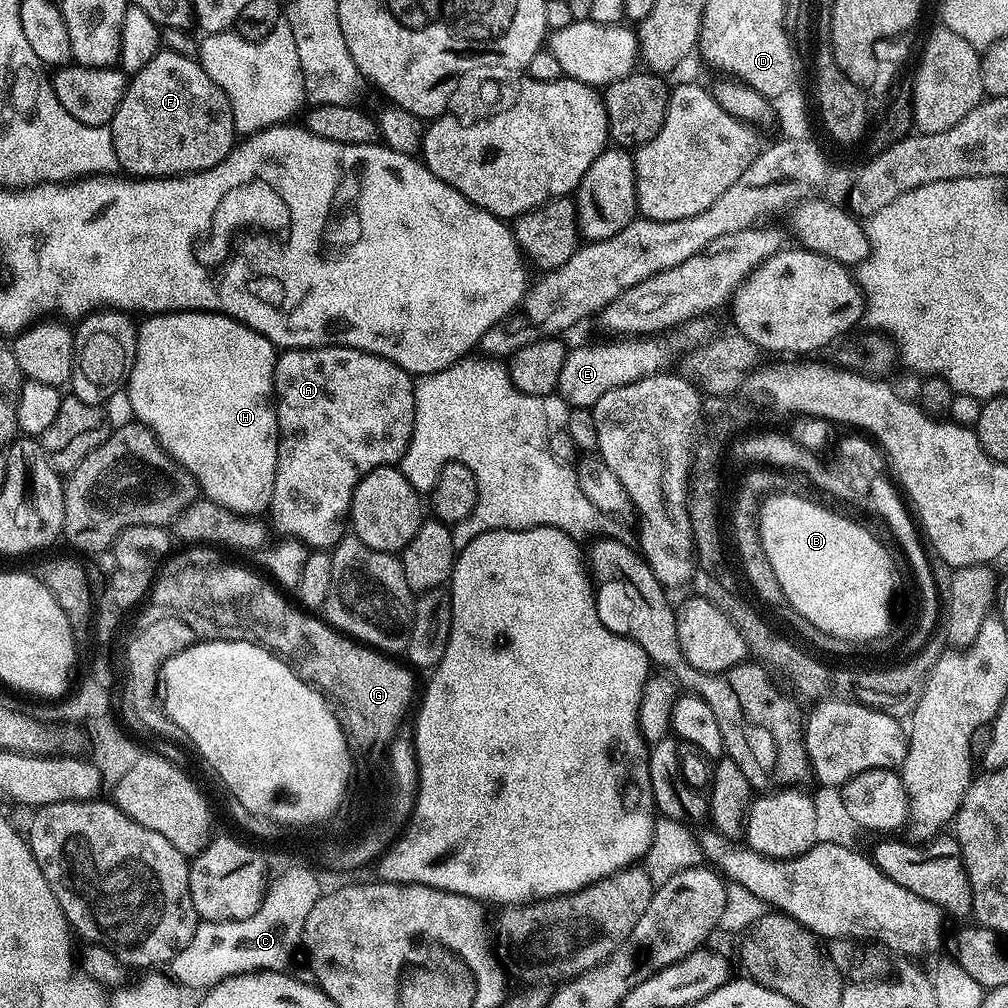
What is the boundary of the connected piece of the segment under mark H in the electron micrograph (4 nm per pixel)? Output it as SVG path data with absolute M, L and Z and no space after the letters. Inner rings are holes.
M162 312L152 314L136 334L136 354L126 377L132 415L156 436L156 442L189 472L199 491L219 508L256 516L272 502L278 462L280 427L274 407L278 349L253 328L219 312Z

